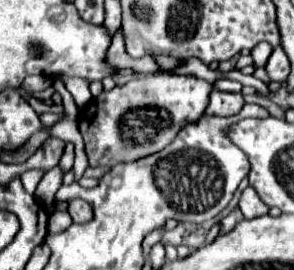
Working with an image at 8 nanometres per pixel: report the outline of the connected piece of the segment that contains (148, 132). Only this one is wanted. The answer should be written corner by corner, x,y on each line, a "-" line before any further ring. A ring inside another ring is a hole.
158,73
132,79
122,87
92,97
78,115
78,127
90,167
112,167
118,161
134,161
164,149
182,125
196,121
204,113
210,91
212,85
194,75

